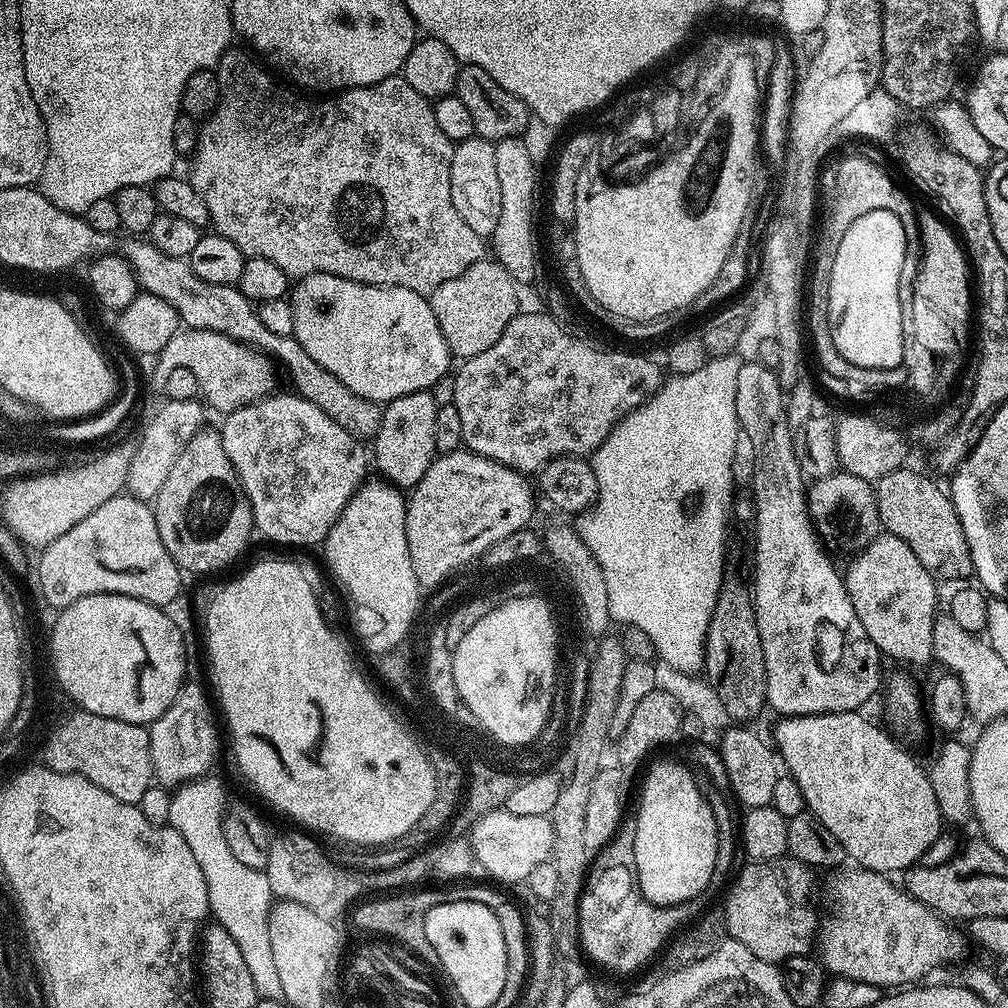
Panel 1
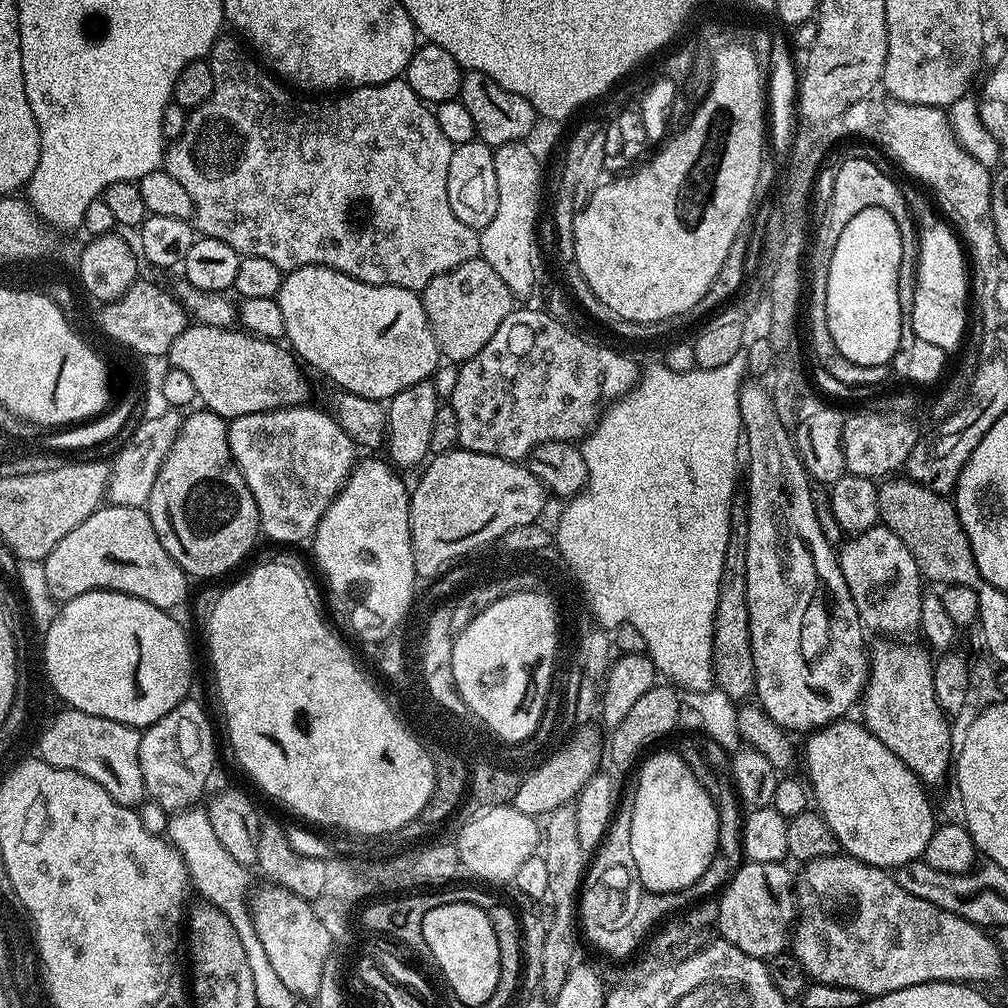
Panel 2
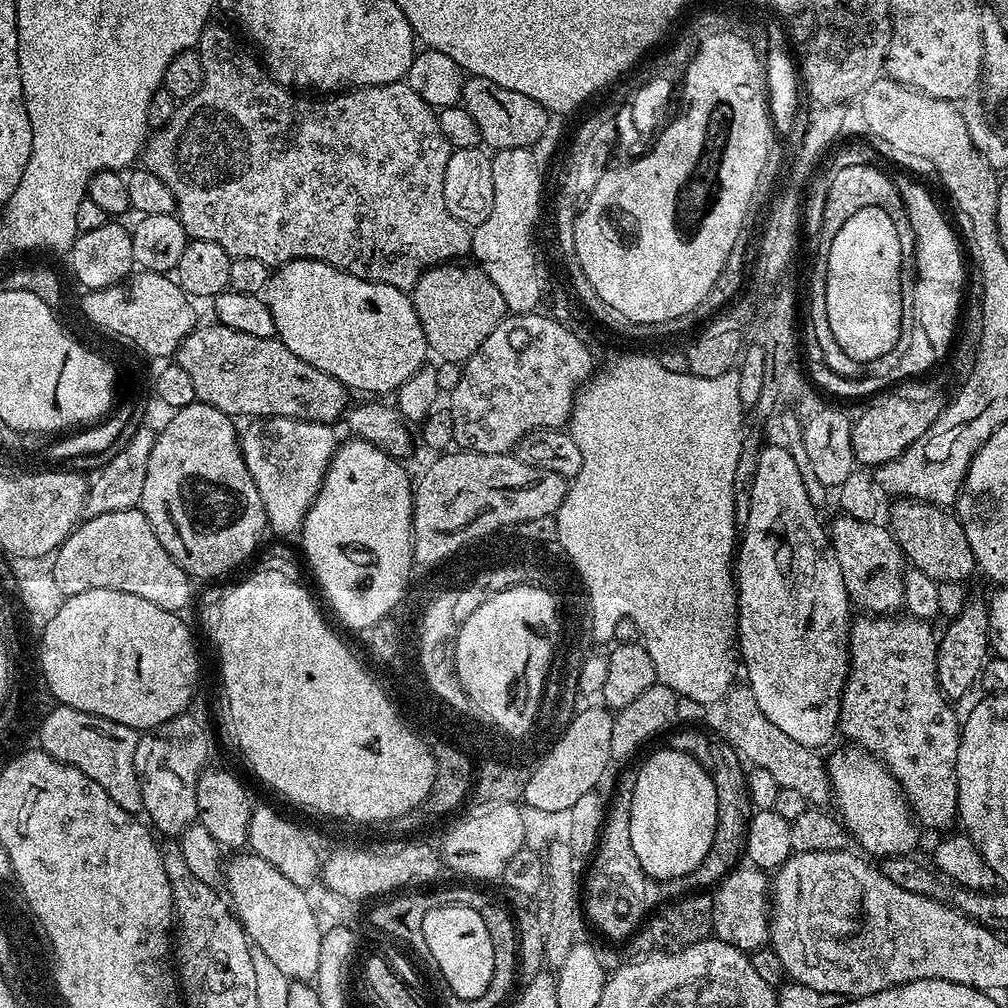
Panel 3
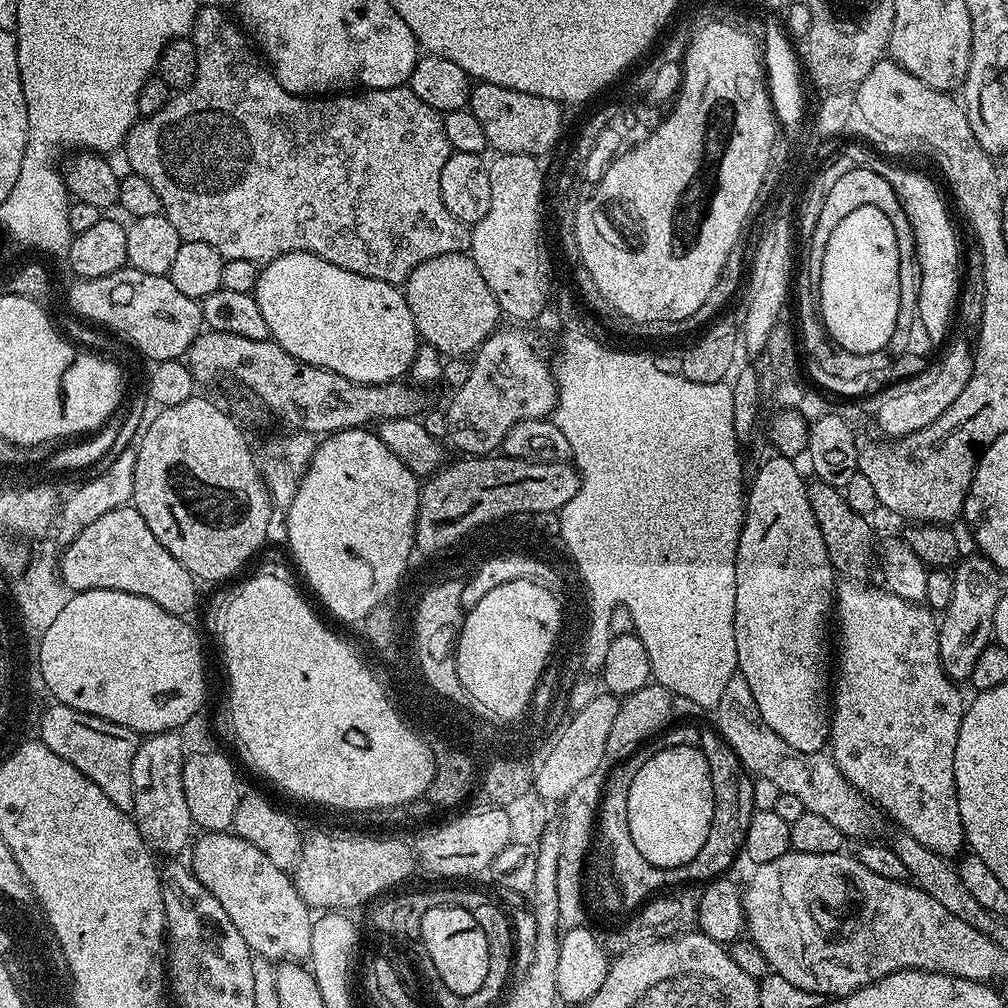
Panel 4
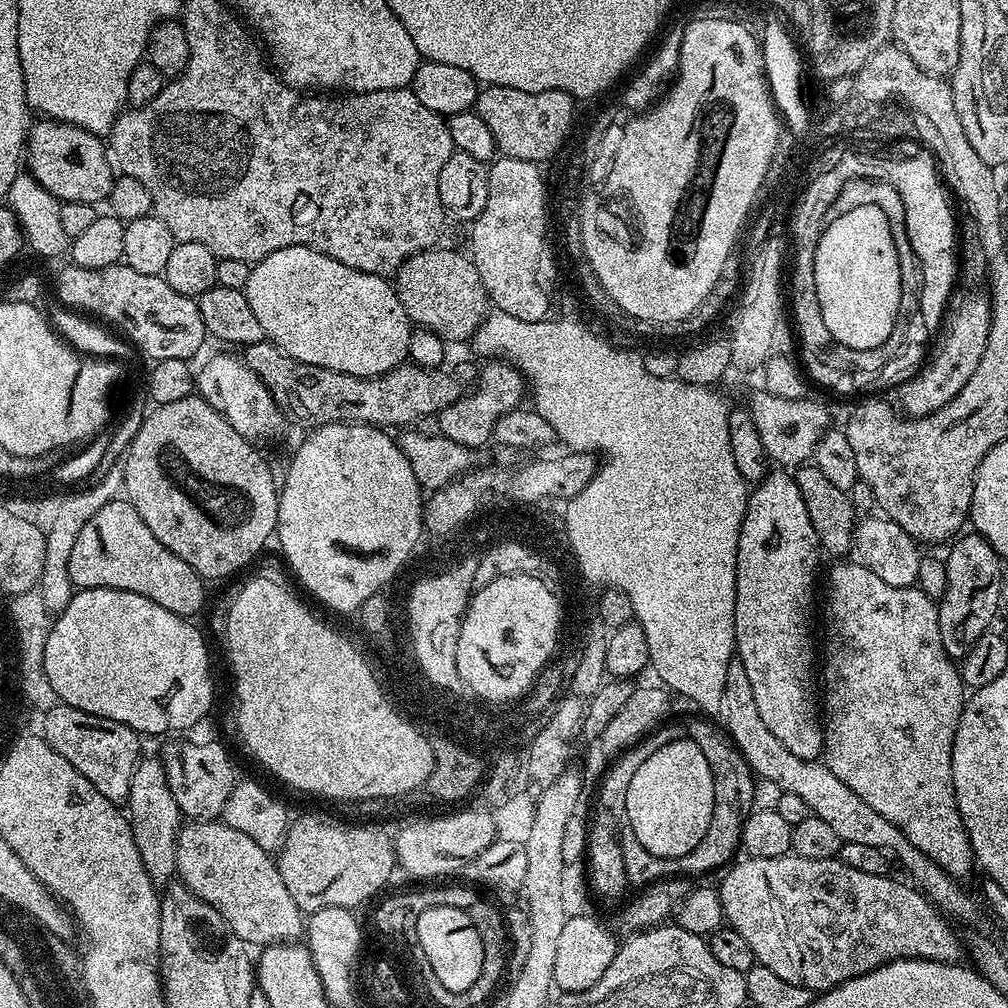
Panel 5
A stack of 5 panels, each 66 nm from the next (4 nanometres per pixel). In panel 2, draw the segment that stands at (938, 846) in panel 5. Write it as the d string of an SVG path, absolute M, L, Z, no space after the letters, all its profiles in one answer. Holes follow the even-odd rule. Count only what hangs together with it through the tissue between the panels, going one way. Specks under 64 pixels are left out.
M880 638L876 645L870 648L870 663L868 666L868 682L862 695L864 717L862 723L869 732L873 732L888 749L892 751L925 785L940 784L944 775L949 775L954 764L954 740L948 729L949 717L938 706L938 697L934 694L933 657L928 657L927 647L919 648L916 644L904 644L900 638Z

